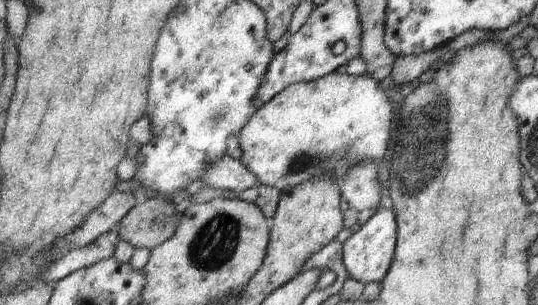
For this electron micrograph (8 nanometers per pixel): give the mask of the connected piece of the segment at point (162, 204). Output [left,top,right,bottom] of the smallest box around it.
[117,197,182,251]

